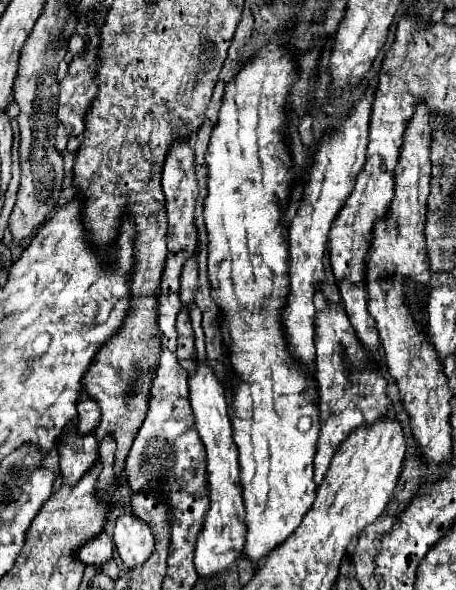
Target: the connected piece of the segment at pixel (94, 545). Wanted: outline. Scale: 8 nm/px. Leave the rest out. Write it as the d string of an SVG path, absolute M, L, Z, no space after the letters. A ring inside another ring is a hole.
M103 531L99 537L91 539L87 545L83 545L79 551L77 551L77 557L81 561L85 561L85 565L97 565L97 571L101 571L101 565L105 561L111 561L113 559L113 545L111 545L111 551L107 549L107 545L103 543L107 537L107 533Z

